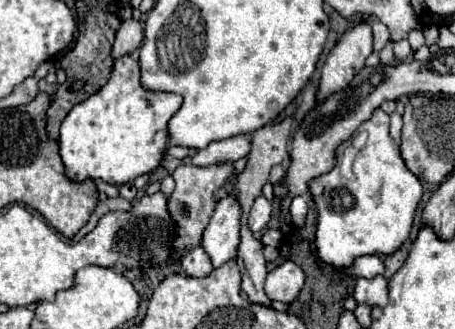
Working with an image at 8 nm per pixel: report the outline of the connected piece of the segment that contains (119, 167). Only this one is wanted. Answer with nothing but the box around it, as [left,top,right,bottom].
[58,55,182,185]

